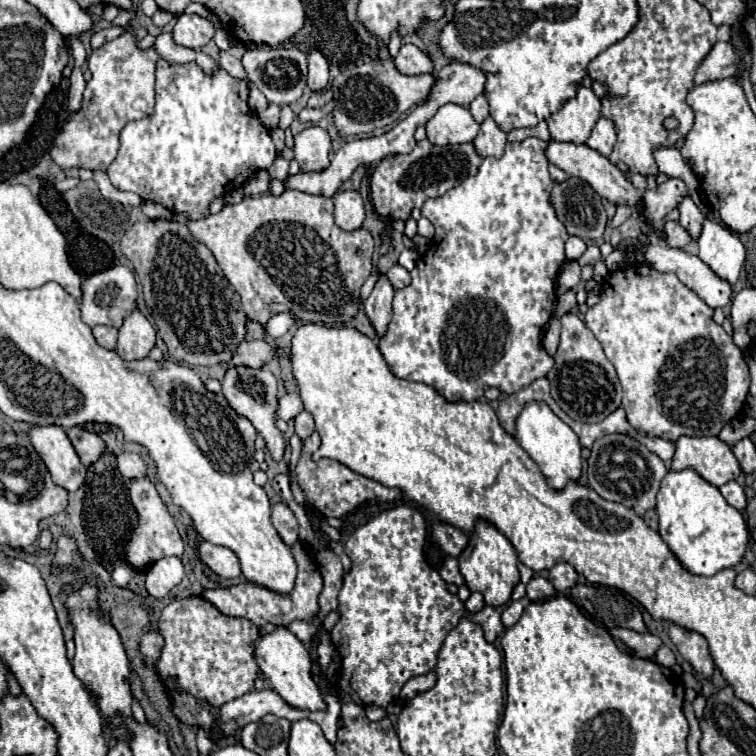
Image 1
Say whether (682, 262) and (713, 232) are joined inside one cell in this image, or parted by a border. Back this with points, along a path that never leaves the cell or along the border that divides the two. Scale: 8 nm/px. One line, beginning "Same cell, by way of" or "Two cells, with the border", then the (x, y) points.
Two cells, with the border (698, 256), (706, 264), (708, 264), (708, 266), (718, 276), (720, 276), (720, 278), (727, 280), (731, 285), (735, 286)

